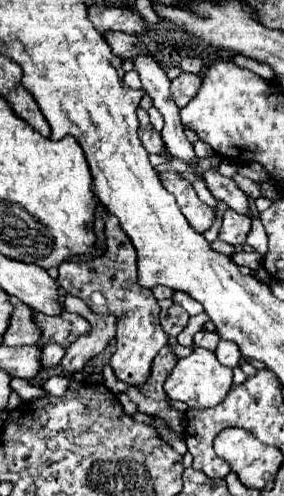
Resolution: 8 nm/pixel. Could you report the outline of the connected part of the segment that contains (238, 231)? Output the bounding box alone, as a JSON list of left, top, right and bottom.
[218,209,250,247]

